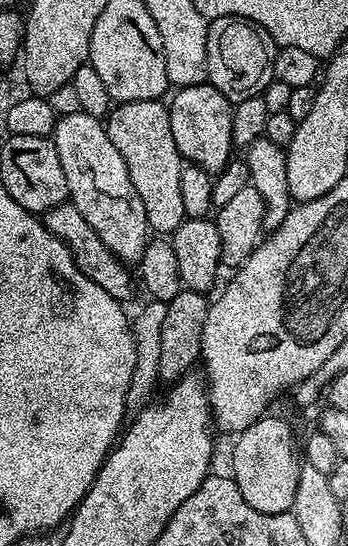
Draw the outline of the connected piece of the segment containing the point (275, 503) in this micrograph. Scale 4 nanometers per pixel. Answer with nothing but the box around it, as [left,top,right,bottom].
[232,414,300,514]

